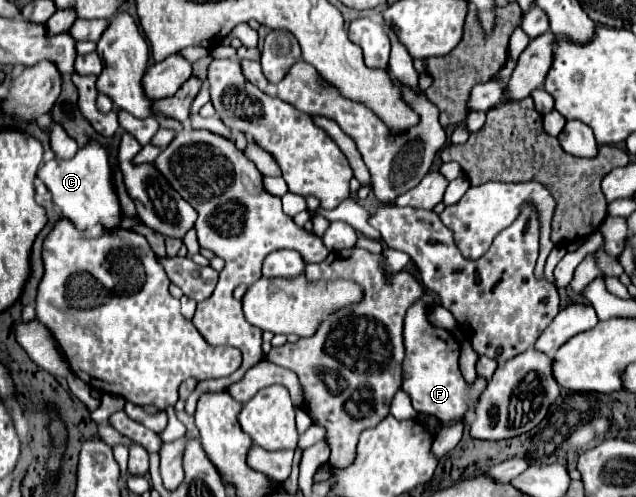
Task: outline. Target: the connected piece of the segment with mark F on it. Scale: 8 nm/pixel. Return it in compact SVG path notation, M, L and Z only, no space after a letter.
M424 297L422 301L414 303L408 309L406 319L404 319L406 357L402 363L402 389L410 395L412 407L418 413L434 415L442 423L454 423L454 421L460 421L462 415L476 405L478 395L486 387L486 381L478 377L472 387L464 381L458 369L460 343L450 331L430 325L426 317L428 307L430 307L430 297Z

